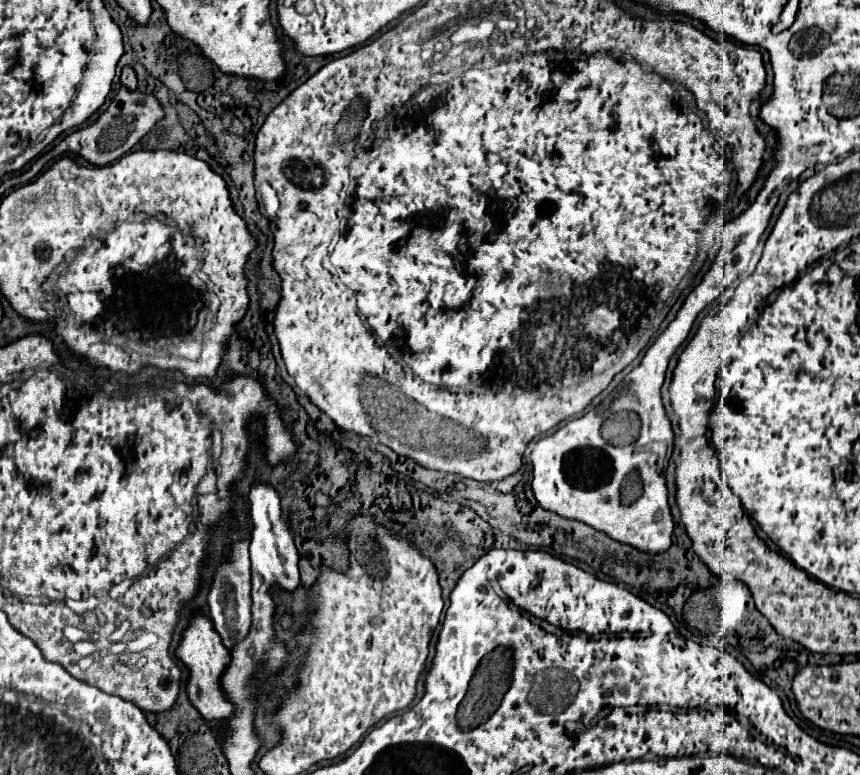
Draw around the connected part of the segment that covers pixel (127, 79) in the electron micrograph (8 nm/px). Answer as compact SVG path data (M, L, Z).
M125 66L125 68L123 68L121 84L123 84L125 88L129 88L129 90L135 90L135 88L137 88L137 74L135 74L135 70L133 70L131 66Z

